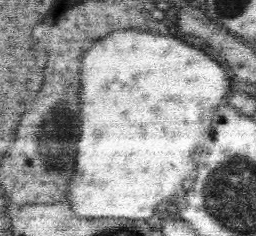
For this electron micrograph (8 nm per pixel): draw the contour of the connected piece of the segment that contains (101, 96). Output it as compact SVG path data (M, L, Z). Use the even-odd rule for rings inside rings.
M139 29L117 30L98 39L83 54L83 68L80 69L78 77L79 80L83 80L83 82L80 82L80 88L81 86L83 88L81 88L81 98L79 98L81 118L83 118L83 130L81 130L81 136L79 136L79 142L77 142L79 144L77 166L75 166L75 176L69 182L70 196L67 200L68 204L71 202L73 210L79 216L83 216L83 218L105 218L105 216L129 218L129 220L151 218L155 214L155 208L161 202L176 200L180 196L180 194L177 194L177 190L181 190L181 184L187 180L187 176L191 176L193 170L196 171L197 161L202 154L205 135L211 127L215 109L225 103L225 99L230 92L232 75L227 68L221 65L220 59L212 52L201 52L203 49L197 50L197 48L185 44L179 38L163 36L163 34L165 33L160 30L155 33Z

